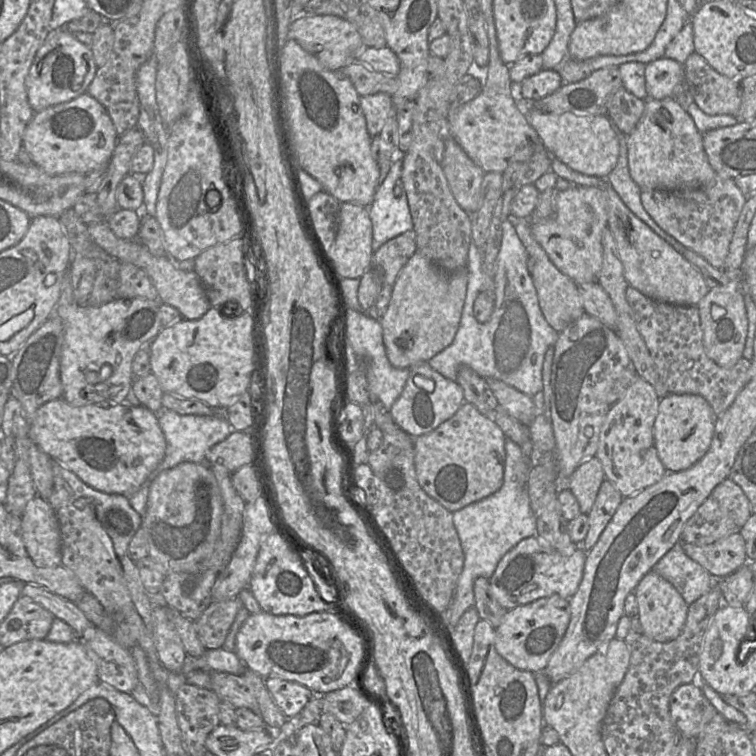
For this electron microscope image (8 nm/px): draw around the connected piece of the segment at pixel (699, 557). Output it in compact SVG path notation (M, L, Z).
M740 531L709 545L680 543L685 554L705 568L715 579L724 579L748 561L745 541Z

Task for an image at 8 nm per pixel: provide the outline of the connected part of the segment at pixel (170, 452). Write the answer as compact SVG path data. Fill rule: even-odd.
M162 409L160 412L155 413L158 416L158 422L166 440L166 451L163 460L148 476L144 484L128 496L132 508L141 516L146 511L150 484L160 472L183 462L206 463L207 452L216 444L224 441L232 432L236 431L225 417L225 411L223 414L210 416L180 415L168 409Z

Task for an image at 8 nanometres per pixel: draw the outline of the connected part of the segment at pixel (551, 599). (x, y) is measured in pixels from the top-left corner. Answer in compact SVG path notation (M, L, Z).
M559 595L539 598L508 610L495 628L495 649L509 664L532 673L543 671L559 646L570 621L569 599Z

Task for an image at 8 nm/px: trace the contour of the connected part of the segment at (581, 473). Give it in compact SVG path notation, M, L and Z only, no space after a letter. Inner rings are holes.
M596 456L583 461L569 477L566 487L576 497L581 514L590 512L604 480L604 470Z

